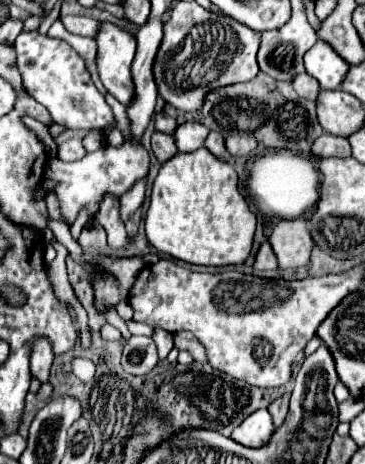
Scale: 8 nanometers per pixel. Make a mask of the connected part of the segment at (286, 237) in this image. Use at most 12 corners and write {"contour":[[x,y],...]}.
{"contour":[[305,218],[281,220],[269,244],[279,268],[309,262]]}

